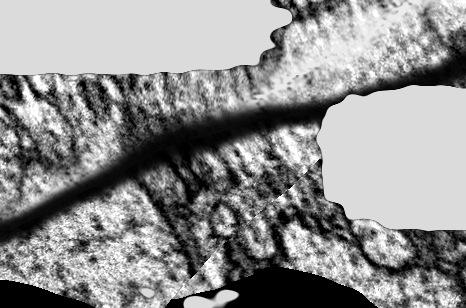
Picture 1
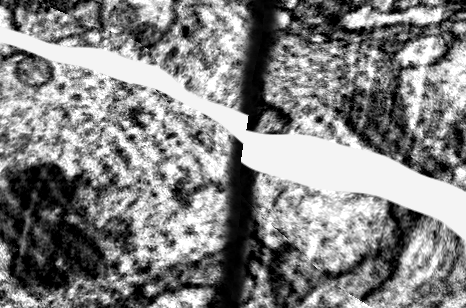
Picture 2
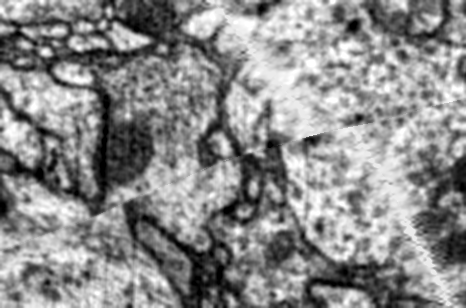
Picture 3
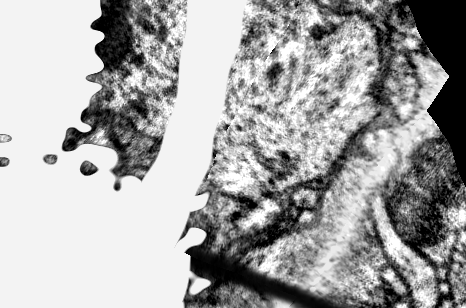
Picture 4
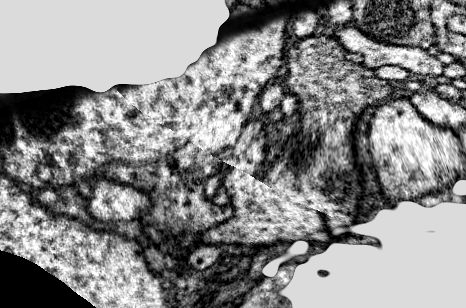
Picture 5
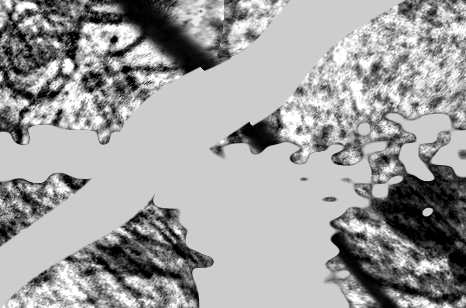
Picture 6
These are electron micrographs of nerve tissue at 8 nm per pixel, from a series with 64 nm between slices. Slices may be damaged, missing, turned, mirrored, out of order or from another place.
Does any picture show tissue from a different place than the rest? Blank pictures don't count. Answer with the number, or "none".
none

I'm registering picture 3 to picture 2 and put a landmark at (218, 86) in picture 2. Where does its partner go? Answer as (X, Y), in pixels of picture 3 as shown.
(304, 70)

